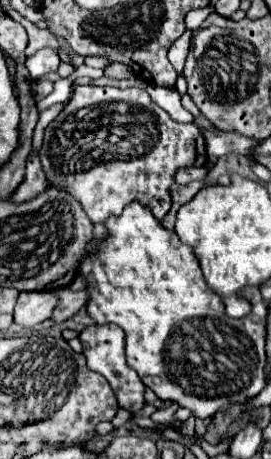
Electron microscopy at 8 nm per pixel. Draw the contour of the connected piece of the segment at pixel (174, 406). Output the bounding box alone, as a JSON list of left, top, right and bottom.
[151,402,179,424]

